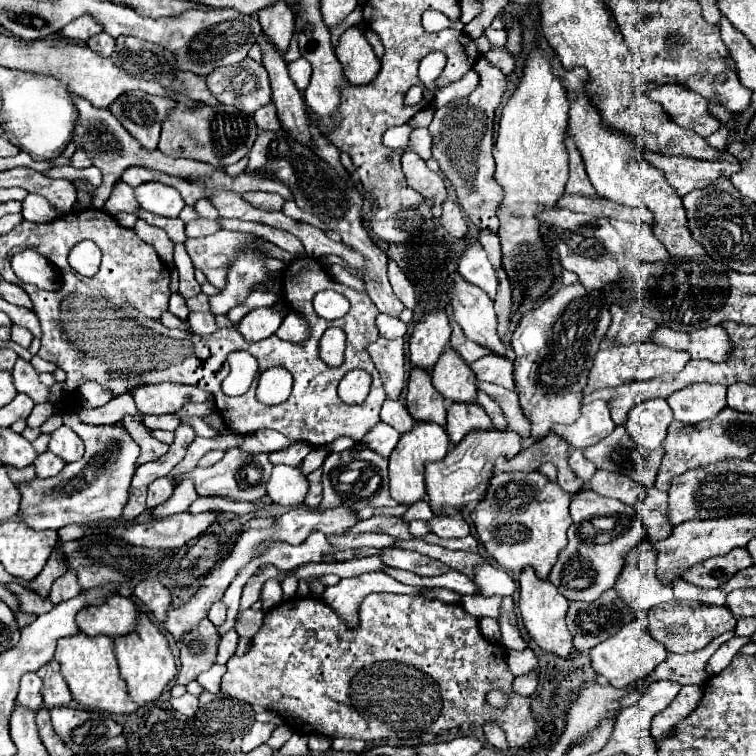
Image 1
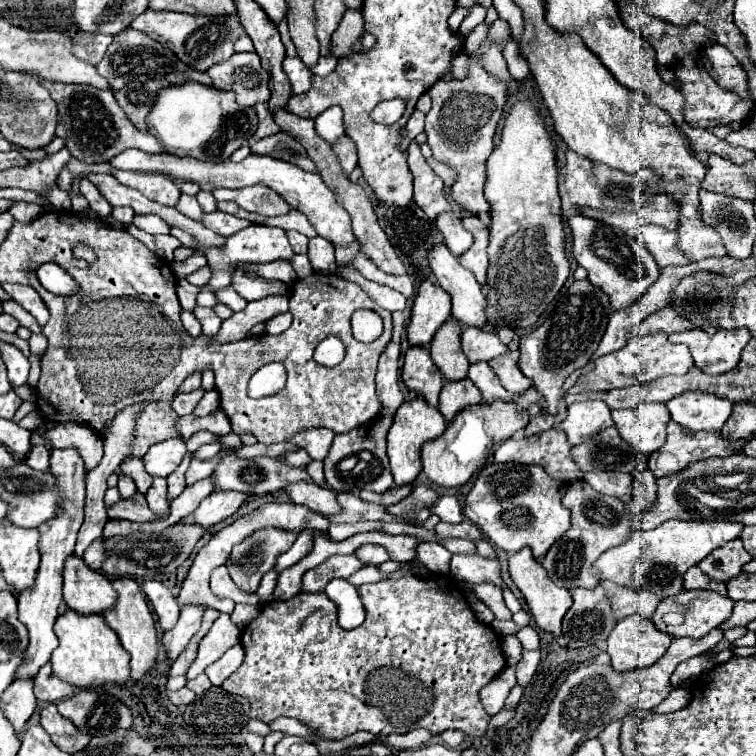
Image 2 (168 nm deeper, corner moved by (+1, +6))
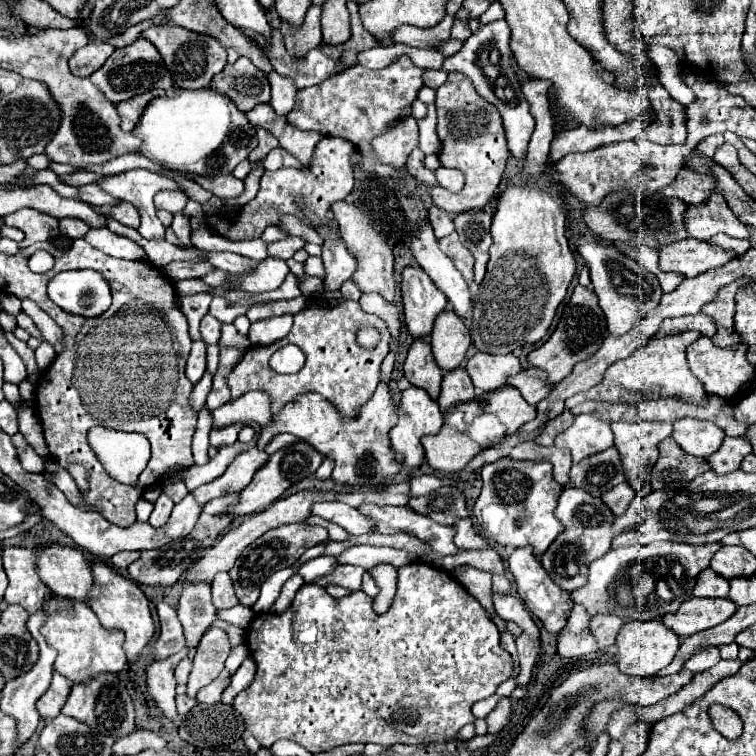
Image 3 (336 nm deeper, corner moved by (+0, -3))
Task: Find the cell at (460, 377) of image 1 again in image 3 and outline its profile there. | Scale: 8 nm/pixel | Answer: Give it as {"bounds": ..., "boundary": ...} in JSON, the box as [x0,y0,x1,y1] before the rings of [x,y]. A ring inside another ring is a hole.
{"bounds":[429,311,471,371],"boundary":[[[443,311],[433,325],[429,341],[437,365],[443,371],[453,371],[463,365],[465,353],[471,345],[471,335],[461,317],[453,315],[453,311]]]}

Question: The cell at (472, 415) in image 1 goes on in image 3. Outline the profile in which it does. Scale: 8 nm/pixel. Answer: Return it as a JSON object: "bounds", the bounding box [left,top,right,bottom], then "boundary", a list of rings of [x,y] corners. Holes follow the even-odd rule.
{"bounds":[437,367,475,413],"boundary":[[[459,367],[457,371],[445,373],[441,383],[441,395],[437,399],[443,413],[459,403],[469,403],[473,399],[475,399],[475,389],[463,367]]]}

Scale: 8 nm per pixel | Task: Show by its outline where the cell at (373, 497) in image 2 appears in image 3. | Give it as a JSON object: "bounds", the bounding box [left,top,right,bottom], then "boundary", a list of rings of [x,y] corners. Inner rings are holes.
{"bounds":[409,475,453,497],"boundary":[[[421,475],[421,477],[413,477],[411,479],[411,489],[409,489],[409,495],[411,497],[421,497],[421,495],[429,495],[431,491],[443,487],[443,485],[451,485],[453,481],[451,479],[443,479],[443,477],[437,477],[437,475]]]}

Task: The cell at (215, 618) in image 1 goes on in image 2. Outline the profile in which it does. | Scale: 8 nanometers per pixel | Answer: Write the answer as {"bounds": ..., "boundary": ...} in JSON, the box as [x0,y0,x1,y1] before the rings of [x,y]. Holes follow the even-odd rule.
{"bounds":[210,566,260,604],"boundary":[[[218,566],[216,570],[212,570],[212,578],[210,578],[210,588],[216,596],[220,598],[230,598],[238,604],[260,604],[260,596],[258,594],[248,594],[244,590],[240,590],[232,578],[228,576],[226,566]]]}

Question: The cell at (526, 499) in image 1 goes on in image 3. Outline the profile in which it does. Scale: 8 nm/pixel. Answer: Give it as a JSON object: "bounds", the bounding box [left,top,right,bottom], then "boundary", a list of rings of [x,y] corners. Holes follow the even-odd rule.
{"bounds":[473,457,565,557],"boundary":[[[509,457],[485,465],[481,469],[483,489],[473,505],[479,533],[501,547],[519,549],[531,545],[535,555],[541,557],[557,535],[565,531],[563,523],[553,515],[563,487],[553,479],[551,471],[553,467],[549,463],[525,463]]]}

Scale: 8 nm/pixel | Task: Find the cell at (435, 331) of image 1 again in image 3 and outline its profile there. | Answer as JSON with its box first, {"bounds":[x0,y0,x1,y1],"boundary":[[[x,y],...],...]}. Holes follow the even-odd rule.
{"bounds":[401,267,447,339],"boundary":[[[407,267],[401,281],[405,323],[413,339],[429,337],[439,313],[447,307],[447,297],[433,285],[421,267]]]}

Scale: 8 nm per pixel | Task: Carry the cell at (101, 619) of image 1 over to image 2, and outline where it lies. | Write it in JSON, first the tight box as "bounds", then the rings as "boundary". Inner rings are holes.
{"bounds":[64,554,116,614],"boundary":[[[72,554],[64,562],[64,602],[80,614],[100,614],[116,602],[112,582],[98,570],[90,570],[82,558]]]}

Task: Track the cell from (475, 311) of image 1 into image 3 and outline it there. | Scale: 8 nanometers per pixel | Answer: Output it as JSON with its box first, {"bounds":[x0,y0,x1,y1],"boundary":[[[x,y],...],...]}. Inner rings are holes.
{"bounds":[411,223,473,319],"boundary":[[[429,223],[419,227],[419,233],[411,241],[411,251],[421,265],[421,269],[431,277],[431,281],[447,295],[451,309],[461,317],[467,319],[473,311],[473,299],[469,285],[453,265],[453,261],[439,249],[439,243],[433,235]]]}

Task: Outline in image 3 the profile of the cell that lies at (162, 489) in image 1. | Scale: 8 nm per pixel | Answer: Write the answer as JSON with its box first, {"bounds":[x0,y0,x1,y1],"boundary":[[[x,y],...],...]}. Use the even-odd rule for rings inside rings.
{"bounds":[149,493,173,527],"boundary":[[[161,493],[159,499],[155,501],[153,513],[151,513],[151,517],[149,517],[149,525],[151,525],[151,527],[161,527],[161,525],[165,525],[165,523],[169,521],[171,509],[173,509],[173,501],[171,501],[165,493]]]}

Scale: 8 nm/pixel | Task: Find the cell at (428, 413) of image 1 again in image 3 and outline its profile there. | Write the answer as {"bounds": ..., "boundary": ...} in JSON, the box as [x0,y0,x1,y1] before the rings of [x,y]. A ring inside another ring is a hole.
{"bounds":[405,341,443,401],"boundary":[[[413,341],[409,347],[409,355],[405,361],[405,377],[411,385],[421,387],[429,393],[433,401],[439,397],[439,387],[443,381],[443,371],[437,367],[433,355],[431,355],[431,345],[429,341]]]}

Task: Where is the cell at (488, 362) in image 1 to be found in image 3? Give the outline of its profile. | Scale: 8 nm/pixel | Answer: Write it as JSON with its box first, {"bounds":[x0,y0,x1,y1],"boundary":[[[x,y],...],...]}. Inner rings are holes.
{"bounds":[507,367,551,405],"boundary":[[[533,367],[523,369],[515,375],[509,375],[507,385],[519,389],[529,405],[537,405],[551,391],[551,387],[545,387],[545,373]]]}

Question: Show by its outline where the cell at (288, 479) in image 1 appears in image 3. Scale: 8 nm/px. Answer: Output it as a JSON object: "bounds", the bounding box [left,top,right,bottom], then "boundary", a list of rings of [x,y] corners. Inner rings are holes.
{"bounds":[311,501,373,535],"boundary":[[[321,501],[321,503],[313,503],[311,513],[323,517],[325,521],[337,523],[337,525],[343,527],[349,535],[371,533],[371,527],[373,527],[373,523],[369,523],[369,519],[361,517],[361,513],[359,513],[355,507],[349,507],[349,505],[339,503],[339,501]]]}

